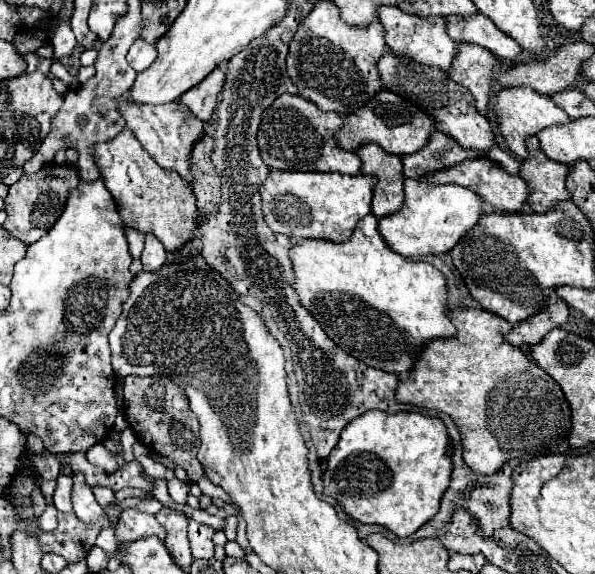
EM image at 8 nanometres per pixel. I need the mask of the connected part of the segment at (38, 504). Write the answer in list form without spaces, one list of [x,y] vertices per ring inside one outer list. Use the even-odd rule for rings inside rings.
[[[39,484],[35,486],[35,490],[33,490],[33,494],[31,494],[31,502],[33,502],[33,512],[35,512],[35,516],[39,518],[39,516],[43,514],[43,510],[45,510],[45,496],[43,496]]]

